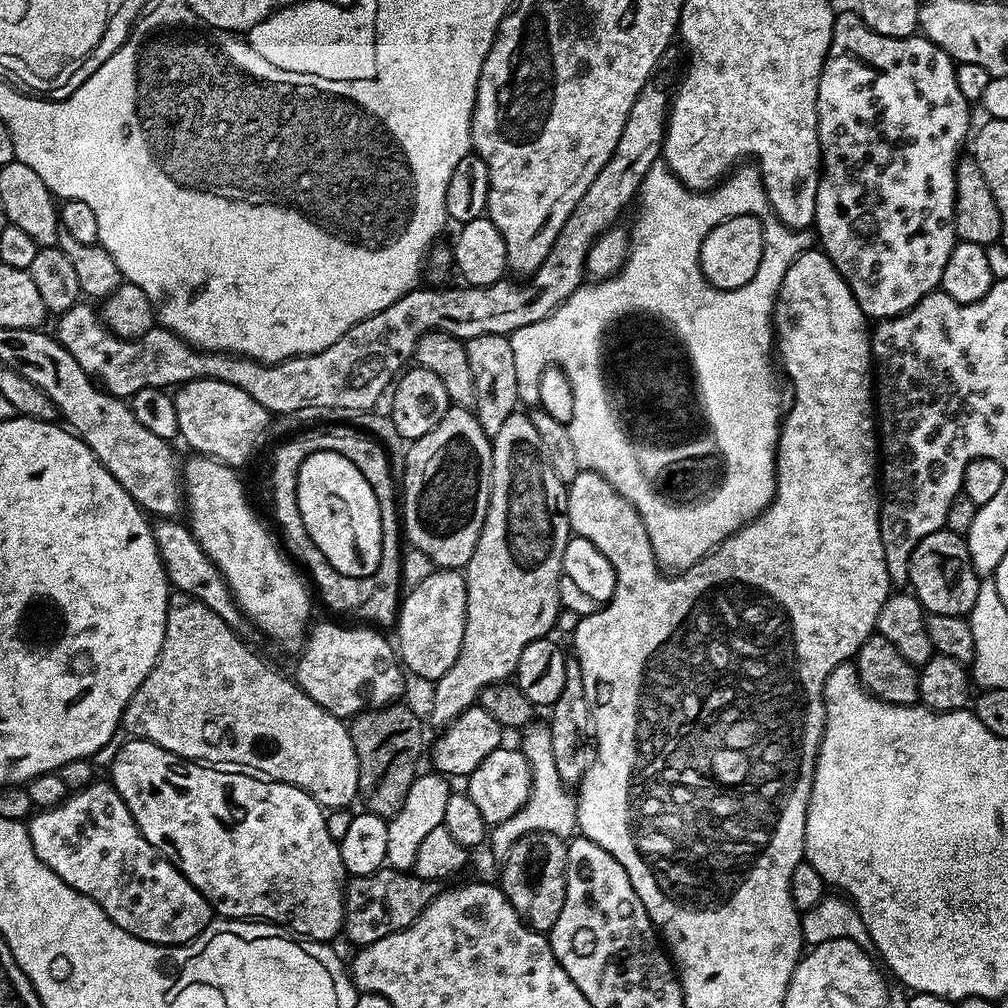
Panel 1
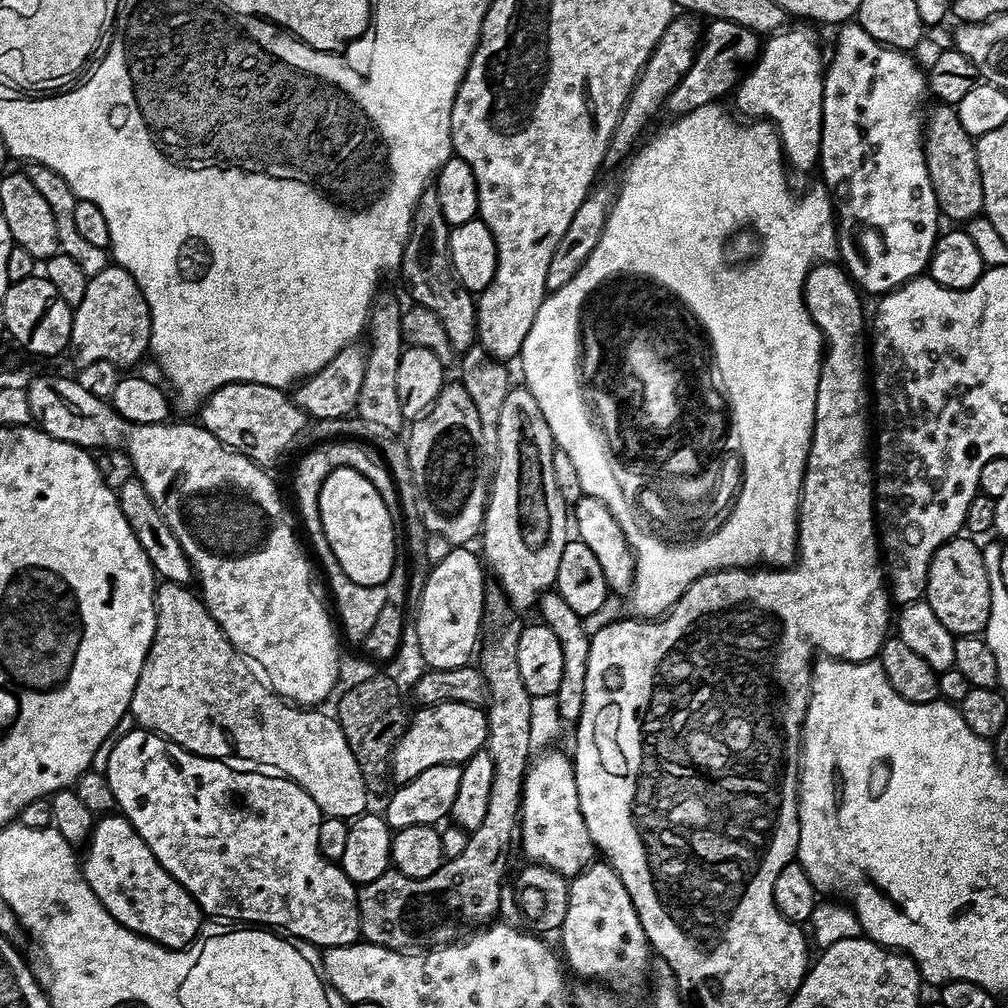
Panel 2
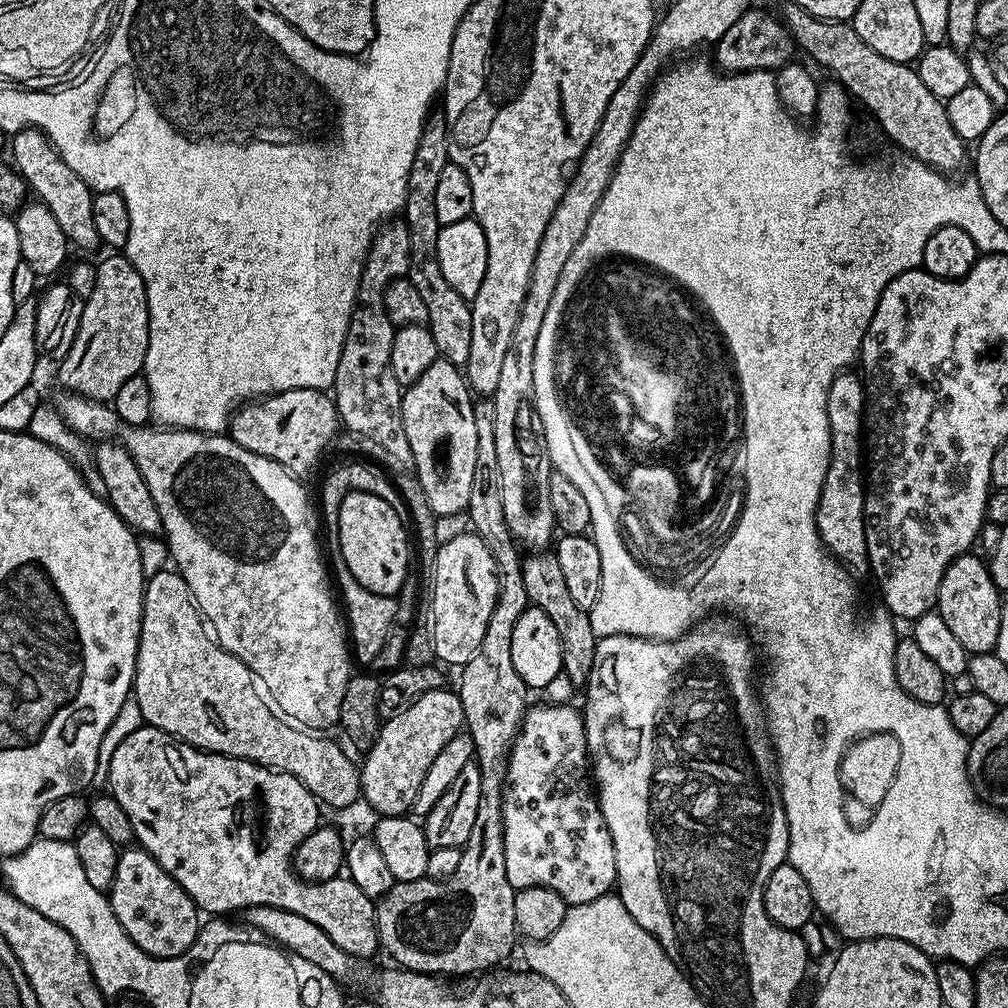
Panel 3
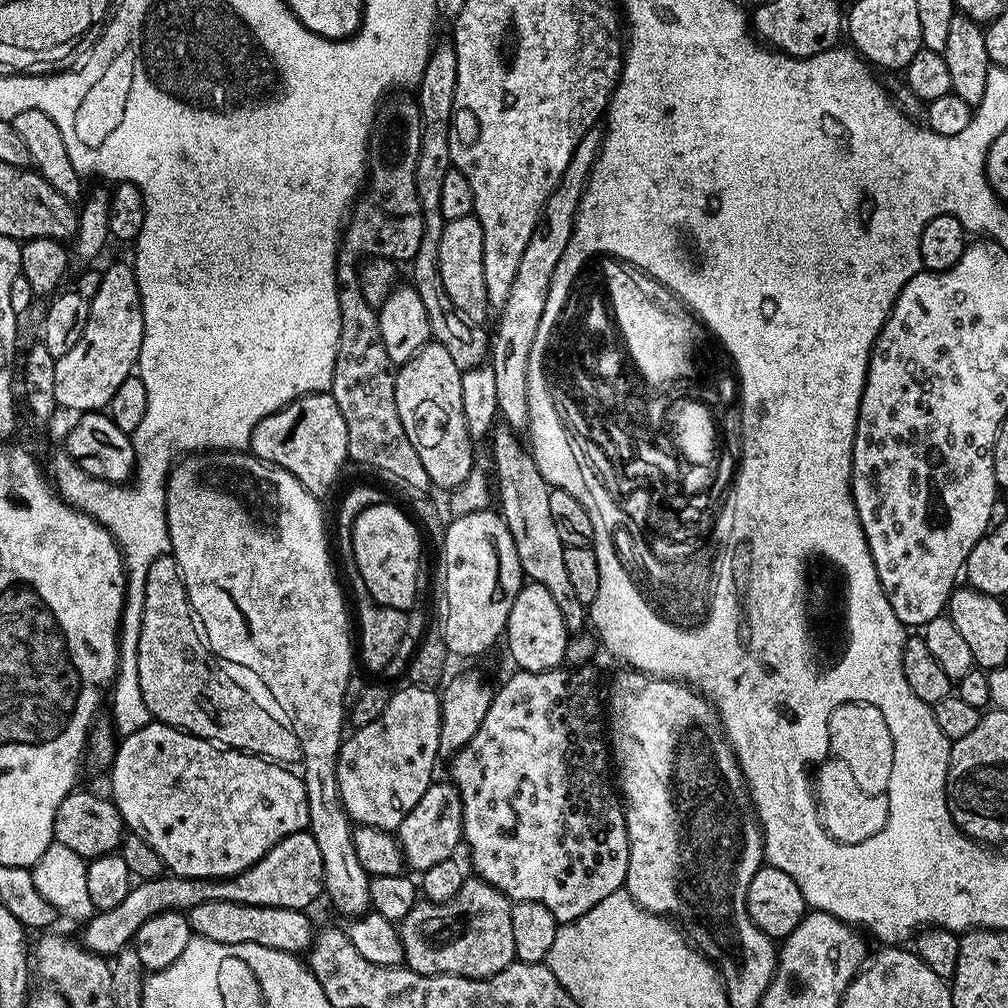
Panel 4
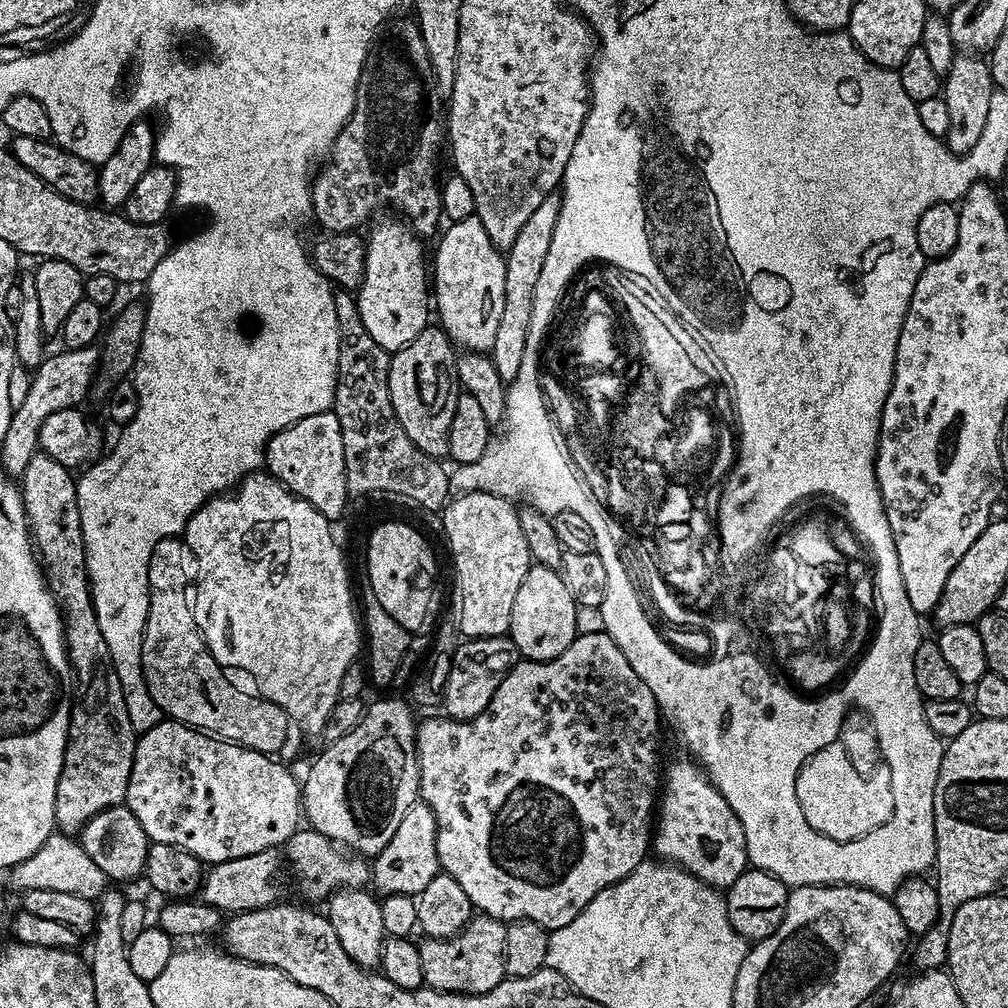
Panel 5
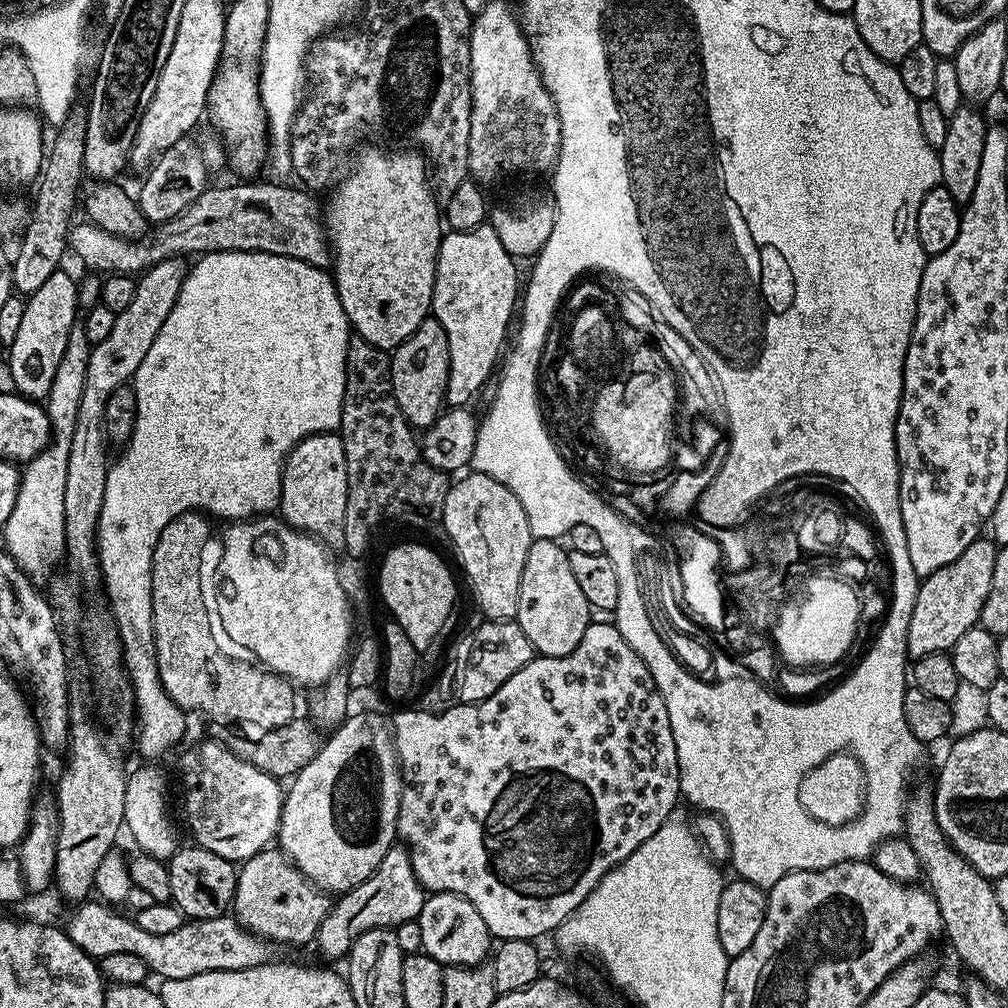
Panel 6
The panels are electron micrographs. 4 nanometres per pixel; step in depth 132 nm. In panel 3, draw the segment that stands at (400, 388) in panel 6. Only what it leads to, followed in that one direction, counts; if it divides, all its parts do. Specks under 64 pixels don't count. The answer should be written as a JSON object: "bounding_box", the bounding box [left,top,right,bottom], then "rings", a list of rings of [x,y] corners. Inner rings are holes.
{"bounding_box":[400,358,478,516],"rings":[[[437,358],[418,382],[407,385],[400,397],[402,426],[414,454],[415,474],[436,516],[463,512],[470,502],[474,462],[478,458],[473,403],[465,373],[443,358]]]}

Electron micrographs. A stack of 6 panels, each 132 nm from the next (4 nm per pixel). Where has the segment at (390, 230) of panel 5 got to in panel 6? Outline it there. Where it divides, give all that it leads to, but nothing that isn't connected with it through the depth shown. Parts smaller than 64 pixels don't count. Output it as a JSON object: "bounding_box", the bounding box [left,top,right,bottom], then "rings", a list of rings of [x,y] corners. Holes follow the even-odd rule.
{"bounding_box":[322,148,442,350],"rings":[[[380,148],[366,149],[357,158],[356,169],[352,173],[349,171],[337,183],[336,187],[331,189],[330,195],[327,197],[327,199],[329,198],[328,205],[324,204],[322,208],[324,230],[328,234],[328,243],[332,249],[330,272],[336,282],[338,298],[342,302],[342,310],[346,310],[346,318],[349,325],[354,329],[355,335],[363,338],[368,344],[373,344],[374,347],[385,350],[394,350],[403,340],[410,338],[410,334],[414,334],[414,330],[418,330],[418,326],[430,314],[432,291],[436,281],[436,259],[438,258],[442,235],[442,208],[437,201],[435,192],[432,191],[430,172],[426,167],[426,161],[419,151],[408,151],[412,152],[383,152]]]}

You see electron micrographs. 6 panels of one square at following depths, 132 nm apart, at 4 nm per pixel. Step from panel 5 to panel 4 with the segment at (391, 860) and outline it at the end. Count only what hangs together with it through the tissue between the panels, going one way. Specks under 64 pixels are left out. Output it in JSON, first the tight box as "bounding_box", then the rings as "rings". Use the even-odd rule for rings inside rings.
{"bounding_box":[398,782,464,874],"rings":[[[434,782],[428,787],[426,794],[418,798],[418,806],[414,806],[414,810],[410,810],[406,818],[402,818],[398,839],[407,867],[413,868],[413,873],[422,874],[430,870],[430,866],[438,866],[438,862],[446,862],[457,855],[456,847],[461,847],[464,838],[463,809],[460,791],[455,784]]]}

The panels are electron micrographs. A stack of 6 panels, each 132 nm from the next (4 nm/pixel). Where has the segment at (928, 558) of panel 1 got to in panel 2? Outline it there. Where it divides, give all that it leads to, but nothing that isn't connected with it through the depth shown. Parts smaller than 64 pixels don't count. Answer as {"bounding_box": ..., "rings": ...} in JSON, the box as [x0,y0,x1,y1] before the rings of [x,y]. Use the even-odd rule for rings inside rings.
{"bounding_box":[923,534,990,637],"rings":[[[961,534],[938,546],[930,562],[923,599],[928,601],[930,610],[934,610],[938,622],[955,637],[981,635],[990,618],[990,578],[986,578],[980,549],[981,545],[975,539]]]}

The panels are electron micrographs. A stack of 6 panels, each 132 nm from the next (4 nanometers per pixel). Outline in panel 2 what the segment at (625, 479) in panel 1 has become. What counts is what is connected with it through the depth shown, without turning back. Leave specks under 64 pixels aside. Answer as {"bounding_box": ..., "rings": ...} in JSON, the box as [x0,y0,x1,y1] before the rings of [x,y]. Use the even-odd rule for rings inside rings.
{"bounding_box":[518,102,838,618],"rings":[[[717,102],[698,106],[698,110],[690,110],[684,116],[675,117],[671,122],[668,122],[672,124],[666,125],[657,136],[650,137],[651,135],[649,135],[635,149],[634,155],[627,161],[626,167],[623,169],[623,172],[625,171],[624,181],[620,184],[620,192],[618,188],[615,193],[612,209],[608,211],[606,226],[602,230],[602,238],[598,242],[598,246],[594,246],[594,250],[590,250],[590,258],[586,258],[582,262],[578,274],[574,274],[574,278],[570,278],[570,282],[566,282],[566,286],[549,292],[544,297],[542,306],[538,306],[538,314],[534,314],[534,326],[530,326],[530,334],[526,334],[526,342],[522,342],[522,350],[518,357],[518,365],[520,364],[521,370],[524,371],[523,387],[528,388],[530,394],[534,394],[534,399],[538,402],[538,410],[542,410],[542,418],[546,418],[546,426],[550,426],[553,445],[559,452],[570,458],[570,463],[578,474],[578,483],[581,484],[584,495],[590,498],[598,498],[598,502],[602,502],[602,506],[606,506],[606,510],[610,510],[610,514],[614,516],[614,522],[618,522],[618,526],[622,528],[624,541],[632,547],[636,572],[632,575],[632,586],[626,599],[628,599],[628,608],[632,611],[629,613],[636,618],[659,618],[663,616],[668,609],[676,605],[674,598],[678,598],[678,594],[683,594],[696,581],[694,574],[698,574],[698,572],[702,574],[702,570],[720,572],[724,568],[755,568],[757,566],[787,568],[798,555],[796,531],[798,530],[798,514],[800,513],[800,487],[804,481],[804,467],[808,461],[808,451],[812,441],[820,364],[824,361],[826,347],[824,336],[818,330],[814,318],[809,316],[808,308],[804,305],[804,280],[815,264],[832,262],[837,259],[838,245],[836,242],[834,205],[828,189],[823,186],[812,188],[809,192],[802,193],[801,196],[795,196],[788,189],[789,169],[786,167],[786,157],[780,142],[780,134],[775,127],[768,122],[741,122],[731,111],[728,113],[722,105],[723,103]],[[741,230],[751,230],[755,233],[758,237],[758,251],[751,262],[745,263],[743,266],[733,266],[726,255],[726,245]],[[612,272],[648,272],[648,276],[656,276],[656,279],[667,279],[673,283],[673,287],[677,291],[682,290],[686,294],[686,298],[689,298],[691,308],[696,308],[696,312],[700,312],[700,316],[704,316],[704,324],[708,324],[708,332],[712,332],[712,340],[716,340],[716,356],[720,356],[720,372],[724,372],[724,384],[728,384],[728,391],[735,392],[733,398],[731,398],[733,407],[731,415],[732,420],[740,428],[740,440],[744,440],[744,456],[748,456],[748,484],[744,484],[744,496],[740,496],[740,504],[736,504],[734,518],[726,525],[726,528],[719,529],[714,534],[714,539],[710,543],[696,550],[678,551],[668,548],[665,544],[660,544],[660,540],[652,540],[652,536],[648,536],[640,528],[640,524],[636,524],[636,516],[632,516],[632,508],[628,508],[628,500],[624,500],[624,492],[619,492],[616,479],[610,471],[608,455],[602,447],[604,440],[600,440],[596,428],[592,428],[592,423],[588,420],[588,412],[584,412],[584,404],[580,404],[580,392],[576,388],[576,336],[578,333],[576,332],[574,314],[576,308],[580,308],[580,300],[584,300],[584,292],[588,292],[588,288],[596,288],[596,283],[603,276],[612,276]]]}

